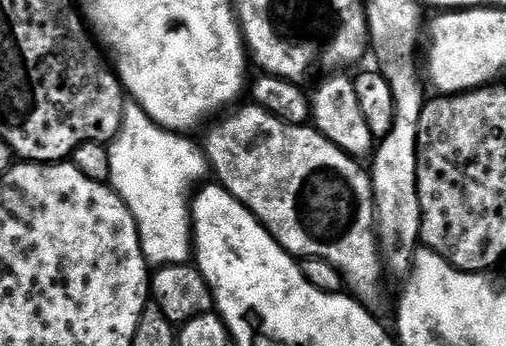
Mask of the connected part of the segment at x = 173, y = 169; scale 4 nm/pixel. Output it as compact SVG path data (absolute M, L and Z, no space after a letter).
M128 101L124 104L124 116L116 138L107 144L110 157L110 186L118 192L122 201L130 209L138 225L140 244L144 259L153 268L169 267L175 263L188 263L194 255L194 228L192 226L192 208L190 200L198 185L210 175L207 155L199 146L191 143L184 133L167 131L159 127L138 104Z

